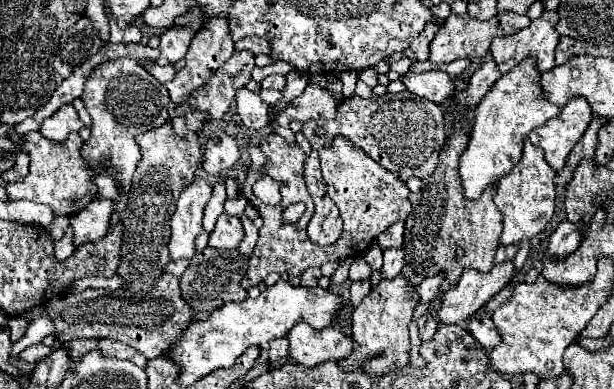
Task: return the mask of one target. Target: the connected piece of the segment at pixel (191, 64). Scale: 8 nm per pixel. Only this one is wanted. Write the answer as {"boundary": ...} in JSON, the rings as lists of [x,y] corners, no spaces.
{"boundary":[[[209,17],[205,21],[205,25],[201,27],[201,31],[191,41],[191,47],[189,47],[189,51],[185,55],[185,67],[181,71],[177,71],[175,79],[165,83],[165,89],[169,91],[171,101],[175,105],[181,105],[195,89],[203,87],[211,79],[213,71],[217,71],[219,65],[223,65],[231,55],[233,55],[233,39],[229,35],[227,17]]]}

